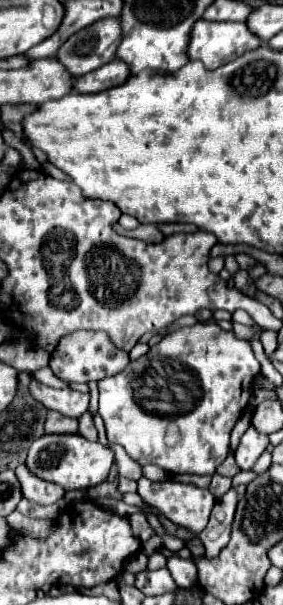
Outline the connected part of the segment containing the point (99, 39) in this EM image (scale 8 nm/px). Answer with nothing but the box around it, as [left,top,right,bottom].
[55,19,121,77]

